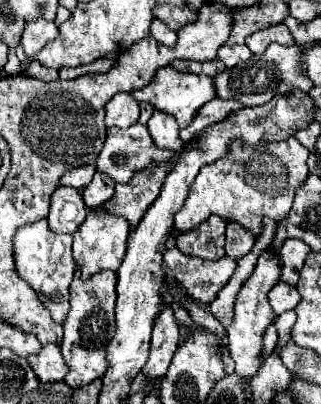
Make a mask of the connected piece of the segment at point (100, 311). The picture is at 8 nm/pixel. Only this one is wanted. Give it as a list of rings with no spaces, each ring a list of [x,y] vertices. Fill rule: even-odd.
[[[75,268],[75,276],[69,288],[71,314],[63,324],[65,338],[61,344],[61,354],[65,358],[65,364],[69,366],[65,384],[71,388],[81,388],[91,384],[95,378],[103,378],[107,370],[103,350],[107,348],[107,342],[111,340],[111,330],[115,326],[115,298],[117,298],[115,284],[117,284],[117,272],[113,270],[101,270],[99,274],[93,274],[89,280],[81,280]]]

